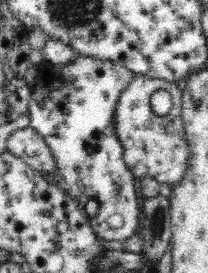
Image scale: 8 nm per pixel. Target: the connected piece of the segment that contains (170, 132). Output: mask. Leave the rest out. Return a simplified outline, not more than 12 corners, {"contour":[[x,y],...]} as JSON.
{"contour":[[136,73],[115,111],[136,180],[187,165],[178,84]]}

